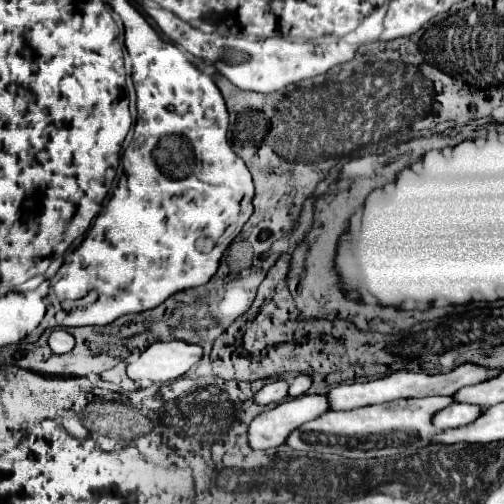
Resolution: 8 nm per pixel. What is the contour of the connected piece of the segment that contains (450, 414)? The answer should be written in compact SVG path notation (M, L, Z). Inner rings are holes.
M455 404L437 412L433 418L433 424L437 430L461 428L461 426L467 426L469 422L475 422L475 418L481 416L481 410L483 410L481 406L473 406L473 404Z

